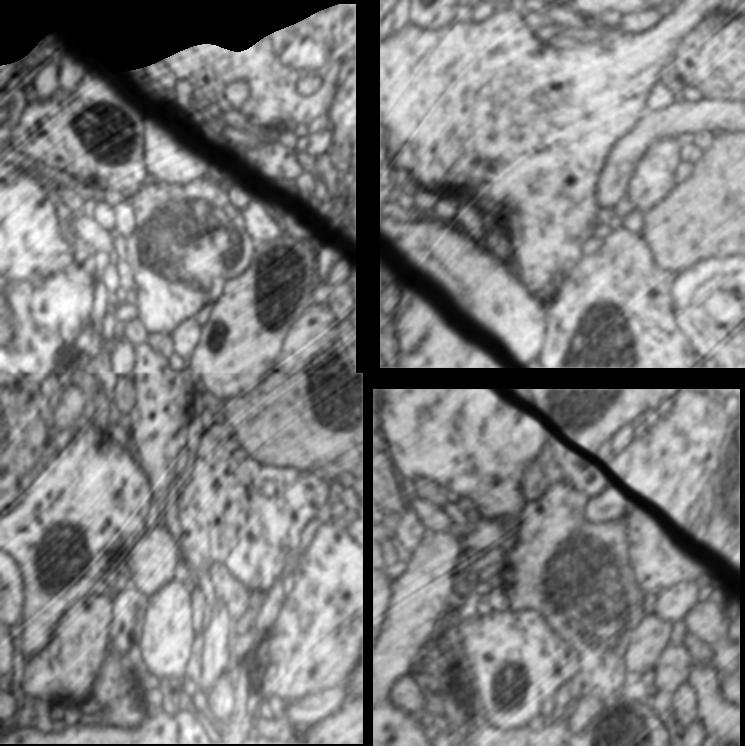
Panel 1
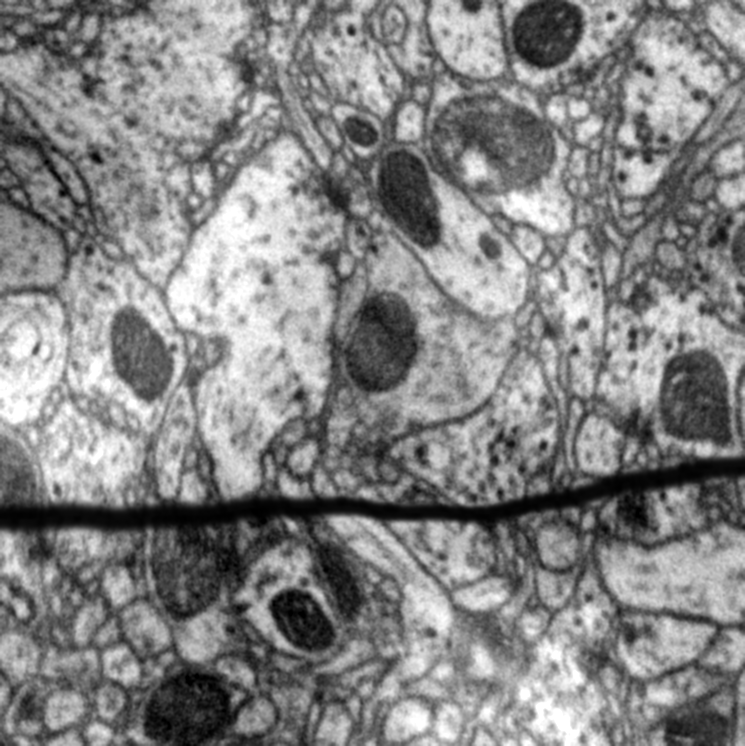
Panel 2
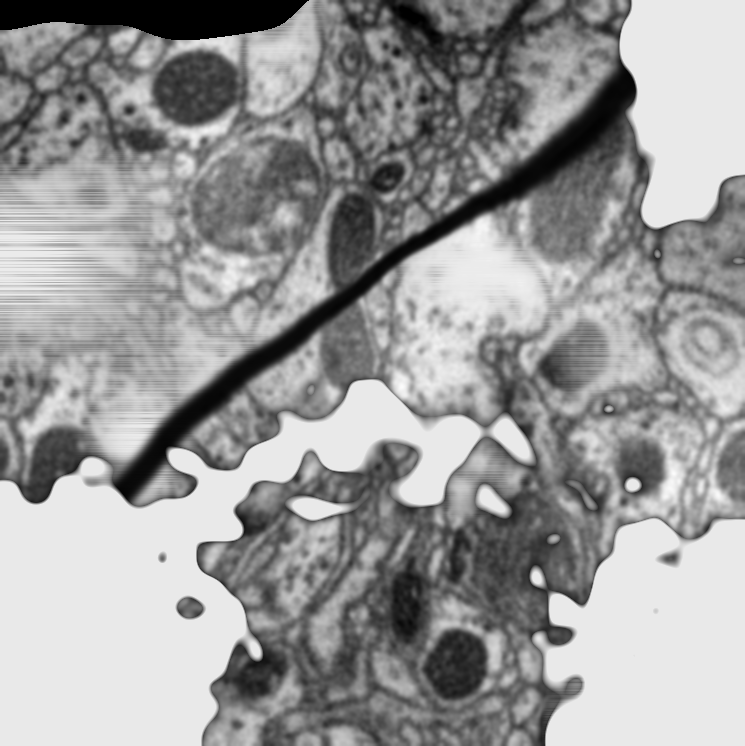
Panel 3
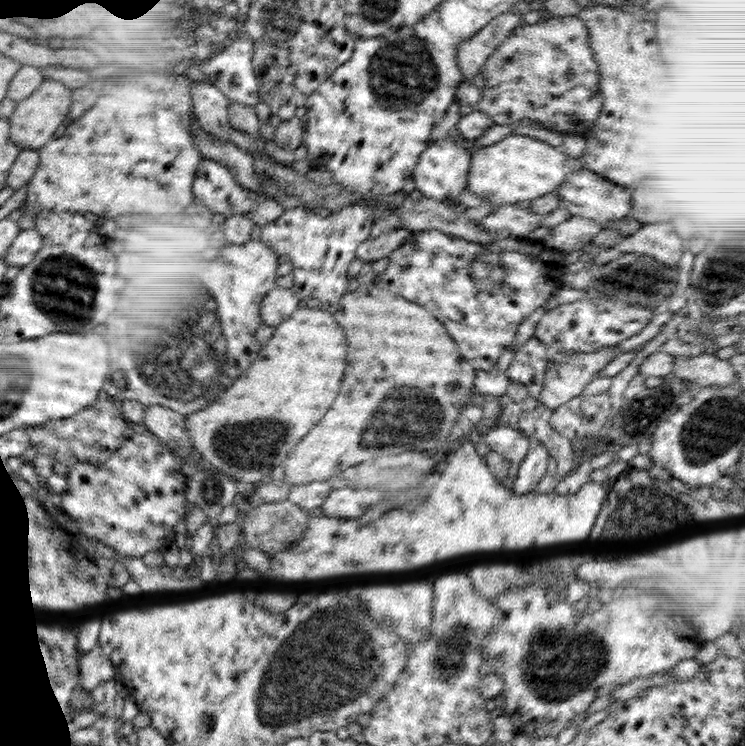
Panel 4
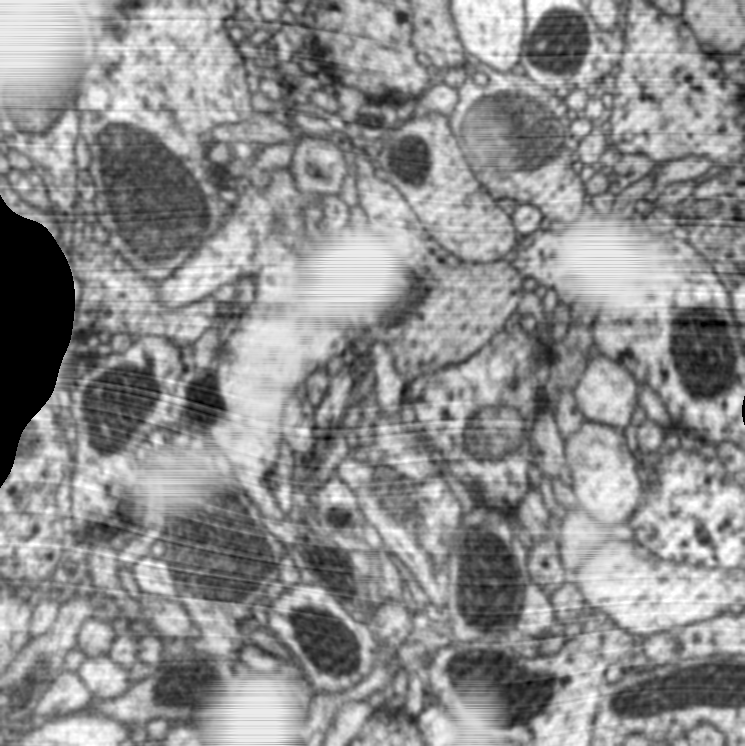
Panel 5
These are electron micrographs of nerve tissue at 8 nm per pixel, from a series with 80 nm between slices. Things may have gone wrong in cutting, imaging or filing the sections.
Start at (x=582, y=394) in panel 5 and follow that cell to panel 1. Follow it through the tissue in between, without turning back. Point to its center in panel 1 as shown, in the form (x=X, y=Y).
(x=154, y=561)

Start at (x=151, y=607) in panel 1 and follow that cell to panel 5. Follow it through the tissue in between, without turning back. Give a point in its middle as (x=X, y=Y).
(x=605, y=485)

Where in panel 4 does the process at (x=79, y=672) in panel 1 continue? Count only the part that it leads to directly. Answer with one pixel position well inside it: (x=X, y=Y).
(x=473, y=56)

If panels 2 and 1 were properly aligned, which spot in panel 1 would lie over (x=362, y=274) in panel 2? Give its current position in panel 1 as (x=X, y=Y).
(x=346, y=326)

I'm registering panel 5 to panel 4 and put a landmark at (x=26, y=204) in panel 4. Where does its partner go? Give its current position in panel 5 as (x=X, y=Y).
(x=639, y=7)

